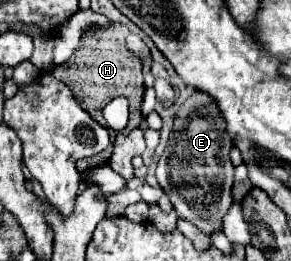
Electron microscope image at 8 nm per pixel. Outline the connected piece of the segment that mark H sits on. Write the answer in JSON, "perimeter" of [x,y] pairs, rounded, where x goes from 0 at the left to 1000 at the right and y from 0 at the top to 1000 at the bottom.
{"perimeter":[[[388,88],[375,111],[333,111],[333,119],[299,119],[292,126],[292,165],[278,172],[278,203],[265,234],[230,241],[230,249],[196,249],[182,264],[189,295],[223,310],[271,402],[306,425],[320,456],[347,471],[347,418],[395,372],[430,372],[443,387],[443,487],[464,494],[485,464],[485,387],[498,356],[491,326],[491,287],[485,287],[485,241],[450,218],[450,203],[430,188],[430,149],[443,134],[443,111],[416,88]]]}

